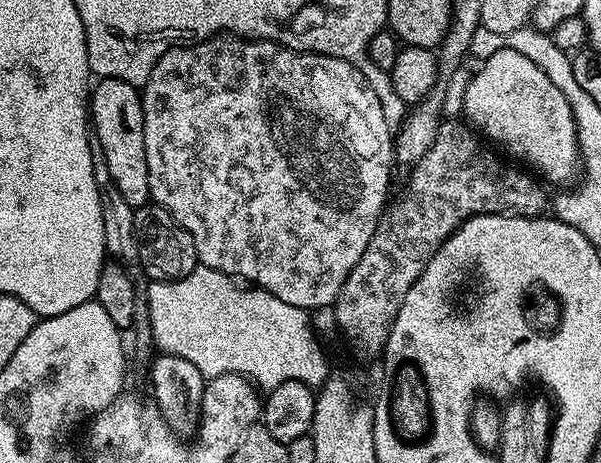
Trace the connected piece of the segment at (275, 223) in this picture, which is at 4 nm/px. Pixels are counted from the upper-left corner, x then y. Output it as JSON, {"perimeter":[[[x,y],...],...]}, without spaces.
{"perimeter":[[[215,36],[193,44],[174,46],[168,52],[164,52],[164,56],[160,56],[160,60],[152,68],[150,79],[146,81],[145,86],[141,87],[140,93],[142,95],[142,111],[144,112],[144,156],[148,160],[148,188],[151,199],[157,205],[164,207],[174,217],[176,224],[180,224],[180,228],[184,228],[184,232],[188,232],[188,236],[192,236],[192,244],[196,244],[199,263],[213,270],[229,274],[243,283],[253,284],[259,290],[272,292],[272,296],[280,296],[280,300],[284,300],[284,304],[296,304],[296,308],[304,308],[308,312],[315,312],[314,310],[320,309],[321,306],[333,307],[340,288],[344,288],[344,280],[348,280],[352,268],[356,268],[360,256],[364,256],[364,248],[368,248],[372,236],[378,231],[378,223],[388,206],[386,193],[390,190],[390,165],[395,165],[396,162],[392,127],[388,124],[388,120],[384,120],[384,108],[380,104],[380,96],[376,96],[372,84],[368,84],[366,77],[352,64],[327,54],[290,50],[287,46],[278,45],[277,42],[260,42],[256,38]]]}

